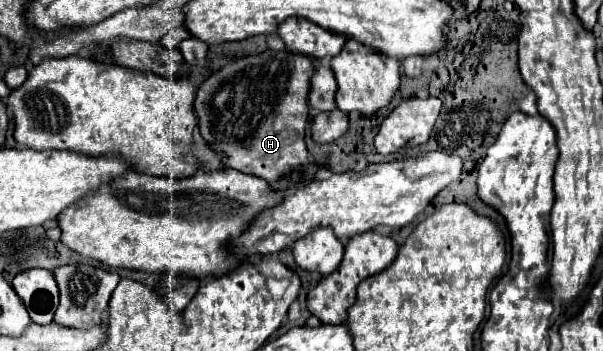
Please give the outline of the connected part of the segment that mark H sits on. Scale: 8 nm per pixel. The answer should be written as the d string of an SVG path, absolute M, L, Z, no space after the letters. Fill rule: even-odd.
M287 49L251 53L225 65L197 89L195 111L203 139L229 155L227 167L253 173L275 187L293 173L299 173L295 187L311 183L319 171L319 167L309 161L305 147L305 125L309 117L307 95L313 73L315 57L297 55Z

